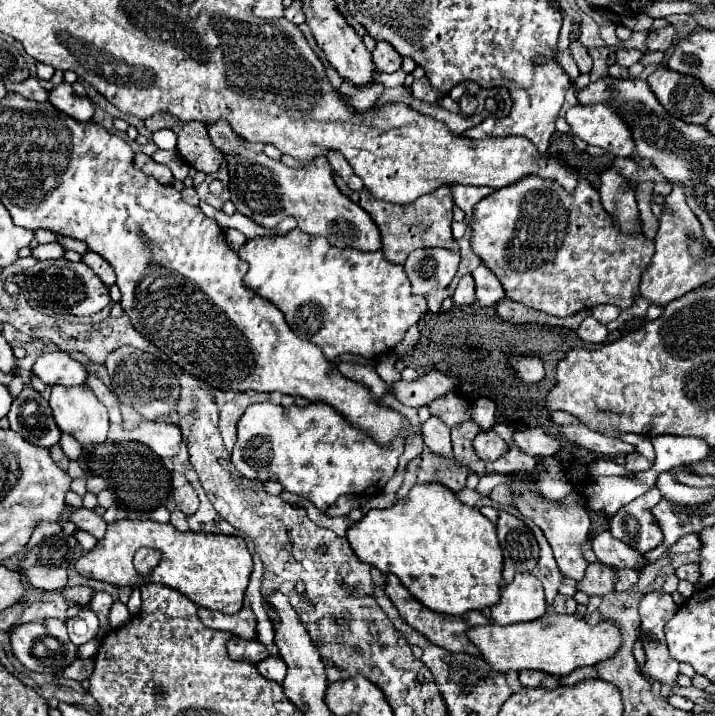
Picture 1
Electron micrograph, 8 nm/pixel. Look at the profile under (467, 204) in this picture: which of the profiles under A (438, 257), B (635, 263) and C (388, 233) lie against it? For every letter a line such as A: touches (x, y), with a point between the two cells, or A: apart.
A: apart
B: touches (476, 204)
C: touches (450, 195)

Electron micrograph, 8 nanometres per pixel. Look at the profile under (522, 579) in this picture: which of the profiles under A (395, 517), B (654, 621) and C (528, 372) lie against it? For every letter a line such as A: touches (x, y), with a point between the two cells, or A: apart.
A: touches (498, 596)
B: apart
C: apart

